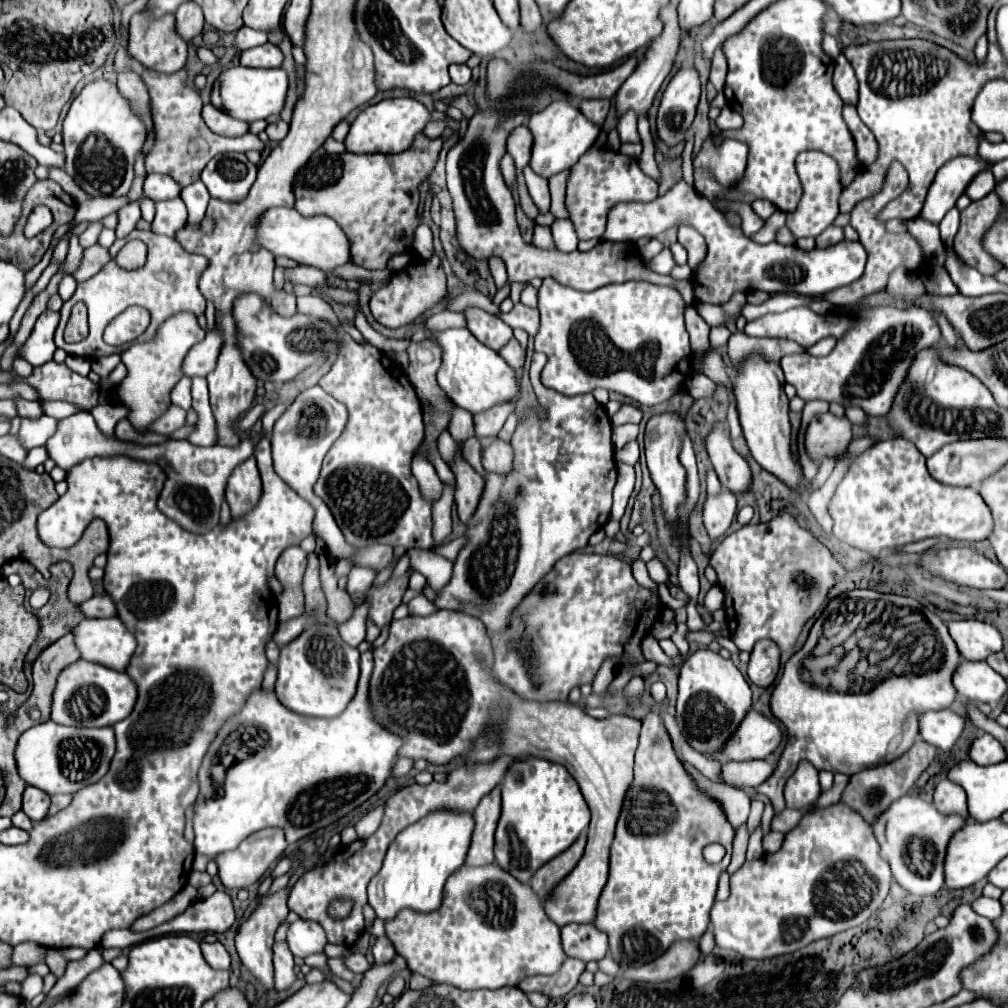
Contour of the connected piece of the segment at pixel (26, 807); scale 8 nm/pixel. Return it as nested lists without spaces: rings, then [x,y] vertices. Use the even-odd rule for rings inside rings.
[[[26,787],[24,791],[24,799],[22,799],[22,811],[32,819],[32,821],[40,821],[46,817],[50,807],[50,795],[40,791],[38,787]]]

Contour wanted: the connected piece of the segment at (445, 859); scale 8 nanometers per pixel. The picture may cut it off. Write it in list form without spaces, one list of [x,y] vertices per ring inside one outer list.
[[[436,811],[400,831],[384,857],[382,869],[368,885],[368,903],[376,911],[376,917],[386,923],[402,909],[418,913],[432,913],[440,909],[448,877],[458,871],[466,859],[472,829],[474,821],[470,813]]]

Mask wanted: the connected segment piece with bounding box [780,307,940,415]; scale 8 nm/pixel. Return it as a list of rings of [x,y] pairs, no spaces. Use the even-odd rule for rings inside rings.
[[[890,307],[862,309],[856,323],[836,343],[834,351],[826,357],[814,357],[808,351],[792,353],[780,359],[786,381],[796,387],[796,393],[804,401],[824,399],[836,401],[844,407],[862,407],[868,415],[886,415],[892,409],[892,401],[908,377],[908,369],[916,359],[916,353],[936,347],[940,343],[940,327],[932,315],[916,307],[912,311],[898,311]]]

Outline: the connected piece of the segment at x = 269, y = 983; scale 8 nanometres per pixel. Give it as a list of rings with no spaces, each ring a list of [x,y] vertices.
[[[282,889],[274,895],[264,897],[262,905],[250,915],[250,919],[242,925],[240,933],[236,935],[236,951],[240,955],[242,965],[262,983],[262,987],[266,991],[274,989],[274,967],[272,967],[272,945],[274,945],[274,933],[278,929],[278,925],[284,921],[284,917],[288,915],[290,909],[286,905],[288,899],[288,889]]]

